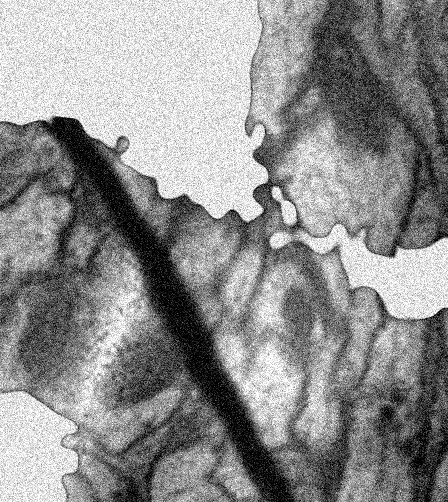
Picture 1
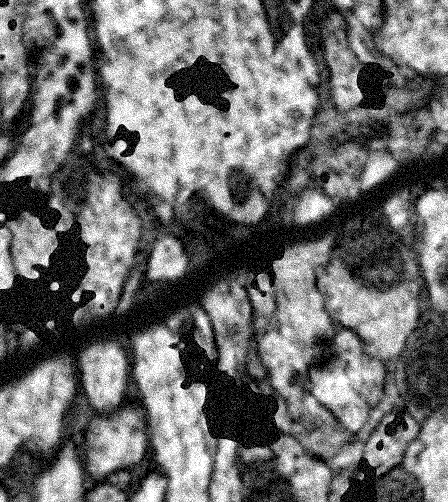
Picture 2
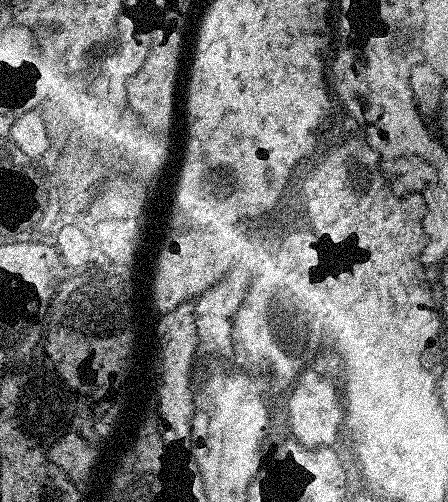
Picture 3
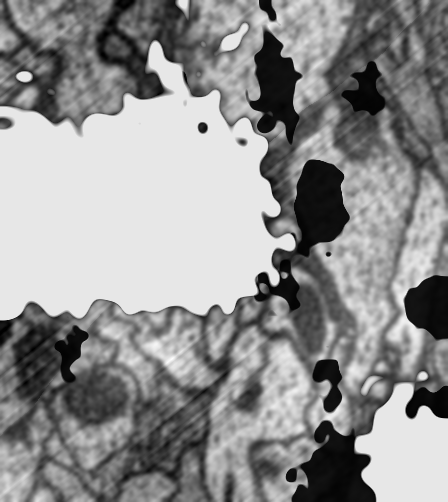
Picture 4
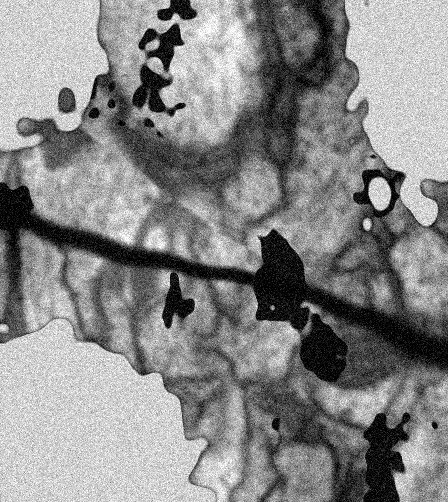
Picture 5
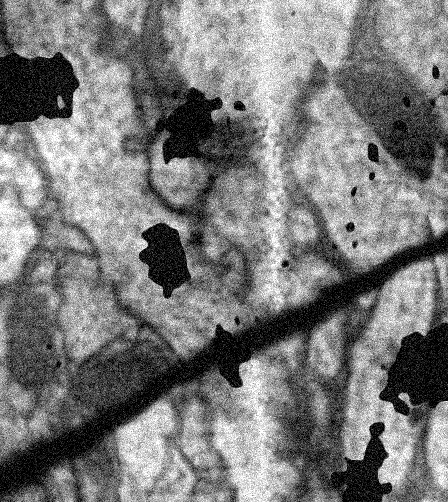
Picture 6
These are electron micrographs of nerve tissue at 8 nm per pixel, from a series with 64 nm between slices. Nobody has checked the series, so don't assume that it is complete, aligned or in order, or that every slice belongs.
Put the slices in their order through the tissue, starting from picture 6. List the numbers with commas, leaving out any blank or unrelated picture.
6, 5, 1, 4, 2, 3

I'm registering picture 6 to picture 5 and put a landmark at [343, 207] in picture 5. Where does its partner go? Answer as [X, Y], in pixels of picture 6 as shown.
[84, 188]

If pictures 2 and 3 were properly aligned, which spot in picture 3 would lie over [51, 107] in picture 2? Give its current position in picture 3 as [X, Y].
[387, 82]

